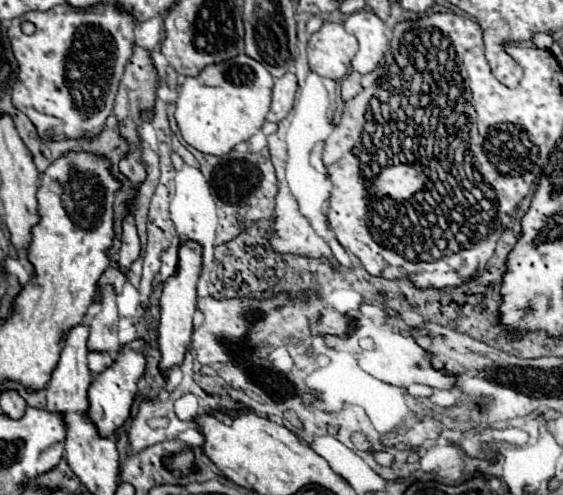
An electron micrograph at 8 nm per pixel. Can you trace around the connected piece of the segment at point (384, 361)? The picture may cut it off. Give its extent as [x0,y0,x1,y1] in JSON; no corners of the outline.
[324,301,454,390]

